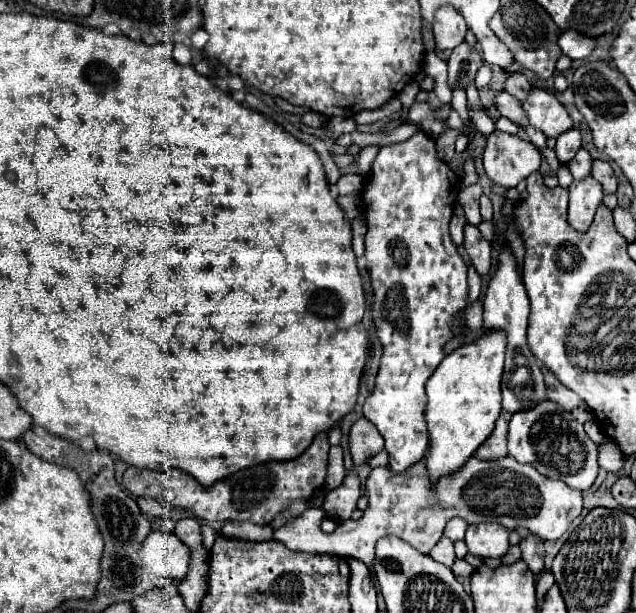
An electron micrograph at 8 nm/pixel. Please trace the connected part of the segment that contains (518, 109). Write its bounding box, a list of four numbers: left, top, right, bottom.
[496,91,528,127]

